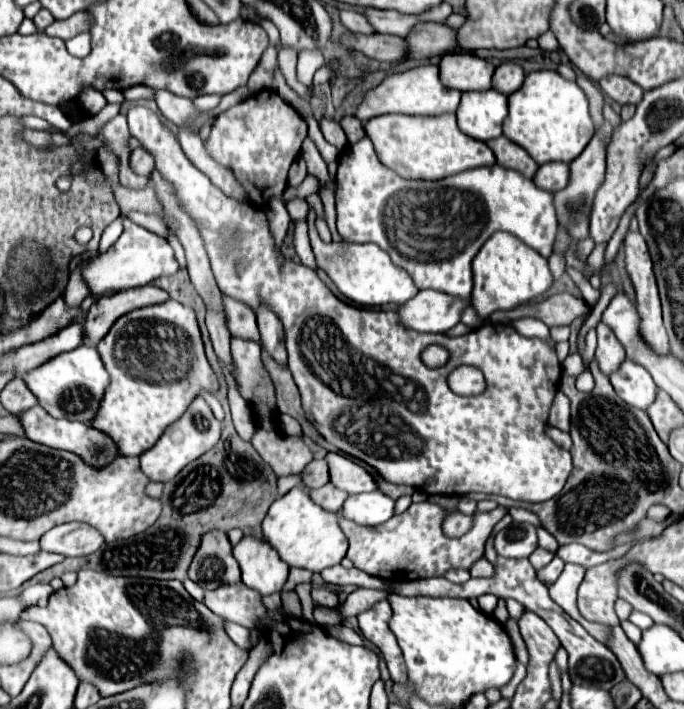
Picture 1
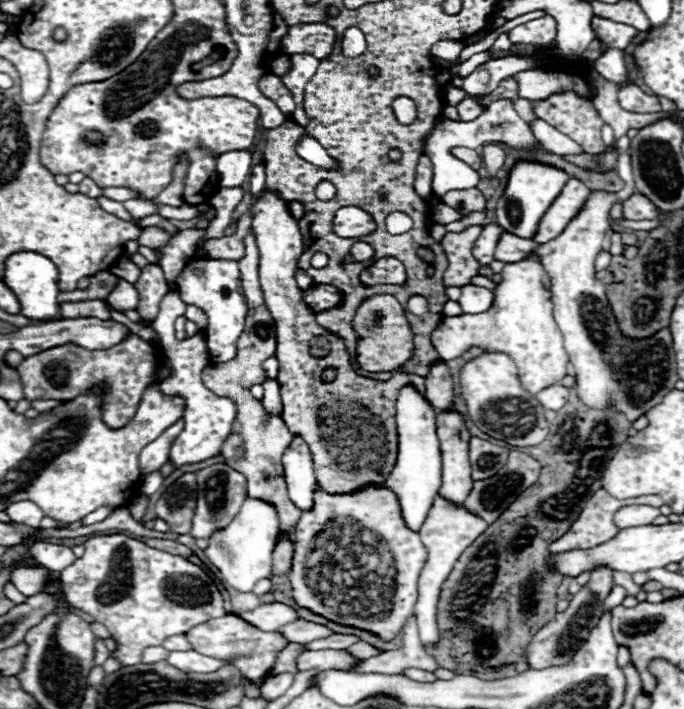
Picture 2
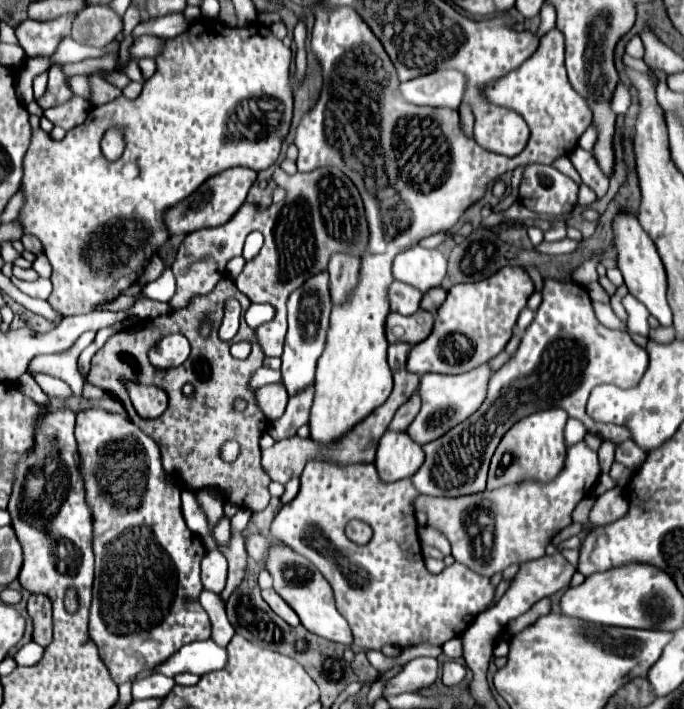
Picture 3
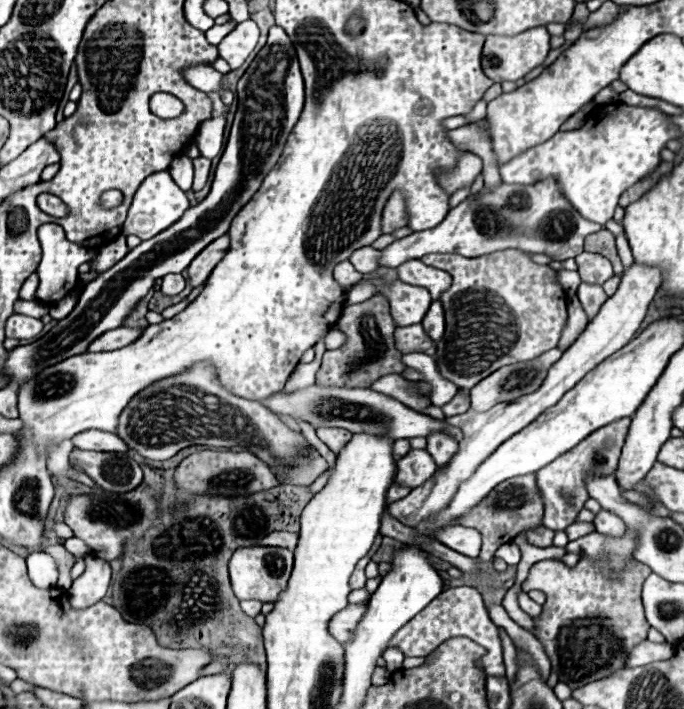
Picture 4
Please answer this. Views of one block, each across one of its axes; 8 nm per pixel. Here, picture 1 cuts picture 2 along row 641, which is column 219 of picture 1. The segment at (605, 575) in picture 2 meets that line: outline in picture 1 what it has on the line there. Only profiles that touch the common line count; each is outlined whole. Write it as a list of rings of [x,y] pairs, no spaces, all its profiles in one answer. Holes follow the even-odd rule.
[[[214,530],[202,536],[202,544],[192,560],[188,576],[204,590],[214,590],[220,584],[236,584],[240,580],[240,568],[224,532]]]

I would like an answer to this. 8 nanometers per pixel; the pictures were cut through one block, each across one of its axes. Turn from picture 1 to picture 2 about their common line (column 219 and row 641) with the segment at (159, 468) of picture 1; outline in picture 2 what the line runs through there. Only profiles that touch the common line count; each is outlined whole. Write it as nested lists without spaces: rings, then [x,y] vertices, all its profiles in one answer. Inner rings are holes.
[[[436,496],[430,512],[428,512],[428,520],[424,522],[422,530],[420,530],[420,540],[428,552],[424,570],[420,572],[418,578],[418,602],[414,606],[414,614],[416,614],[416,622],[418,622],[418,634],[420,634],[420,642],[424,646],[434,646],[440,642],[440,630],[438,630],[438,602],[440,602],[440,592],[444,582],[448,580],[454,564],[458,562],[460,554],[488,528],[486,522],[482,522],[478,516],[470,514],[464,506],[462,508],[454,508],[450,506],[442,496]]]

